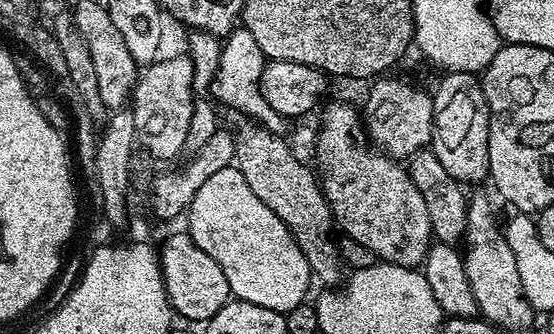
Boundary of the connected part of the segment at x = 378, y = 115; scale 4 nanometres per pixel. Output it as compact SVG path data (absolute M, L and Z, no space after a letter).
M384 75L371 82L372 90L362 108L362 125L372 136L373 146L379 147L393 159L413 157L419 149L432 143L432 124L436 113L432 110L433 94L400 77Z

